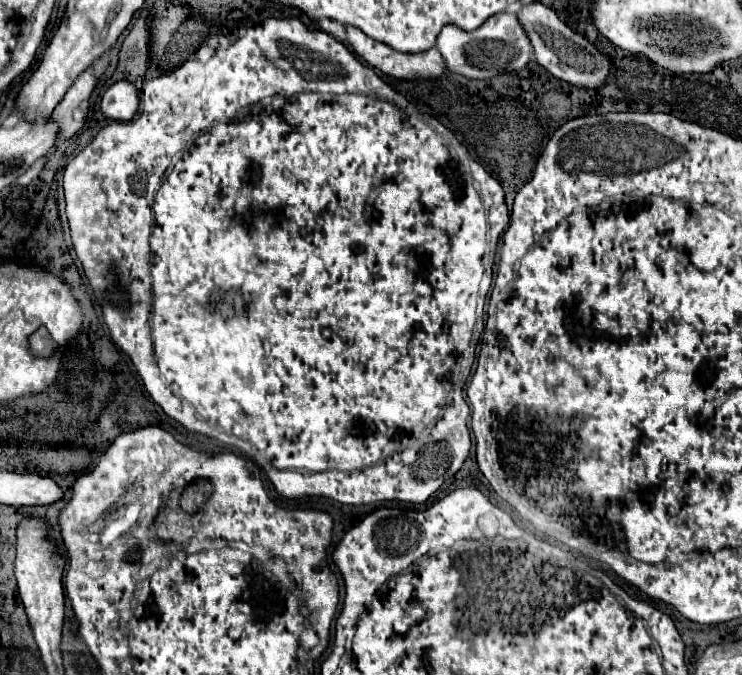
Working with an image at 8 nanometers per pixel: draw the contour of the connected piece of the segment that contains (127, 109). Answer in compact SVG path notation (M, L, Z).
M121 80L121 82L113 84L103 94L101 110L111 120L131 120L139 110L139 92L137 92L137 88L127 80Z

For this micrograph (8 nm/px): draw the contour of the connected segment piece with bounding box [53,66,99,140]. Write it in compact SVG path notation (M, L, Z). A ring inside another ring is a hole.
M93 66L89 70L81 72L81 76L75 80L75 84L65 92L63 100L57 104L53 112L53 120L61 126L61 140L71 138L85 122L89 112L89 98L91 92L97 86L97 76L93 72Z

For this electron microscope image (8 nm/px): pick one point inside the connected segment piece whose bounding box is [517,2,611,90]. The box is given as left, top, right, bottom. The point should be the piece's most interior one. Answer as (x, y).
(565, 54)

